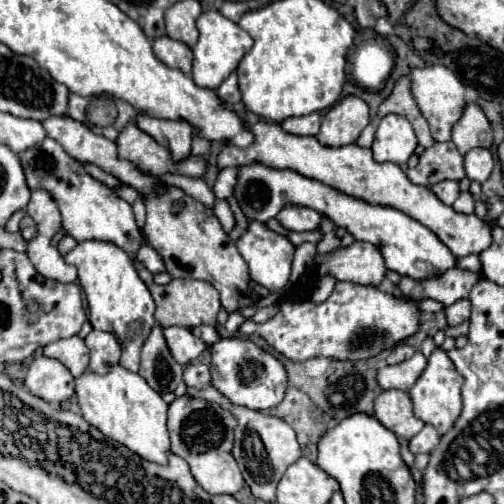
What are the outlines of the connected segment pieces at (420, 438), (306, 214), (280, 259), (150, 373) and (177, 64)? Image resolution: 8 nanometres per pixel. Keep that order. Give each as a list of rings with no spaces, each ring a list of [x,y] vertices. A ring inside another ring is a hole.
[[[426,424],[414,438],[410,438],[410,452],[412,454],[420,454],[420,452],[430,454],[438,446],[438,442],[440,442],[440,436],[436,428]]]
[[[286,204],[278,214],[276,220],[286,228],[286,230],[296,230],[296,232],[306,232],[306,230],[316,230],[320,222],[320,214],[312,208],[298,206],[298,204]]]
[[[250,222],[248,230],[244,232],[244,236],[236,242],[238,252],[242,254],[242,258],[246,260],[248,268],[250,268],[250,278],[254,282],[258,282],[260,286],[276,292],[288,286],[288,278],[290,278],[290,262],[294,258],[294,246],[290,244],[290,240],[286,236],[280,236],[272,230],[268,230],[262,222]]]
[[[156,324],[144,342],[142,348],[142,362],[138,374],[154,388],[158,394],[174,392],[176,386],[182,382],[182,366],[176,364],[172,358],[162,328]]]
[[[160,36],[154,40],[154,54],[160,62],[164,62],[170,68],[178,68],[184,74],[190,74],[192,70],[192,50],[184,42]]]

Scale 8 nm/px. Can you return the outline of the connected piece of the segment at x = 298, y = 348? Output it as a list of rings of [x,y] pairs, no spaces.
[[[336,282],[334,292],[332,292],[330,298],[328,298],[326,302],[322,302],[322,304],[312,304],[312,302],[310,302],[308,298],[304,298],[304,296],[306,296],[306,294],[302,294],[302,300],[282,300],[282,302],[280,302],[280,312],[278,312],[274,318],[270,318],[268,322],[264,322],[264,324],[254,324],[254,322],[250,322],[250,320],[244,322],[244,324],[240,326],[240,334],[242,334],[242,336],[258,334],[258,336],[264,338],[276,352],[280,352],[282,356],[286,356],[286,358],[292,360],[292,362],[304,362],[304,360],[316,358],[316,356],[334,358],[334,360],[362,360],[362,358],[372,358],[372,356],[376,356],[376,354],[380,354],[380,352],[384,352],[384,350],[394,348],[400,340],[412,336],[412,334],[416,332],[416,328],[420,326],[420,310],[416,308],[414,302],[410,302],[410,300],[406,300],[406,298],[396,298],[396,296],[392,296],[392,294],[386,294],[386,292],[382,292],[382,290],[376,288],[376,286],[360,286],[360,284],[352,284],[352,282]]]

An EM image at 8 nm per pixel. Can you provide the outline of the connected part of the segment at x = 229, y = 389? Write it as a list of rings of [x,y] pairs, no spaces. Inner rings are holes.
[[[220,338],[212,346],[212,384],[234,404],[268,410],[282,402],[286,392],[286,370],[278,358],[260,350],[256,344],[244,338]]]

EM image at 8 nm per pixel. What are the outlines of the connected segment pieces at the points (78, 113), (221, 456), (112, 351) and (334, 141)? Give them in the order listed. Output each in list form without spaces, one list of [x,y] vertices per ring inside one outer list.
[[[70,94],[68,116],[84,124],[84,98],[82,98],[82,96],[78,96],[78,94]]]
[[[186,394],[168,406],[170,450],[188,462],[192,476],[208,494],[236,494],[244,486],[240,468],[232,458],[234,428],[234,416],[218,404],[208,404]]]
[[[92,330],[84,338],[90,350],[90,370],[92,372],[106,372],[108,364],[118,364],[120,358],[120,342],[110,332]]]
[[[344,96],[324,114],[316,138],[320,140],[320,144],[330,148],[348,146],[358,140],[368,122],[368,104],[356,96]]]

